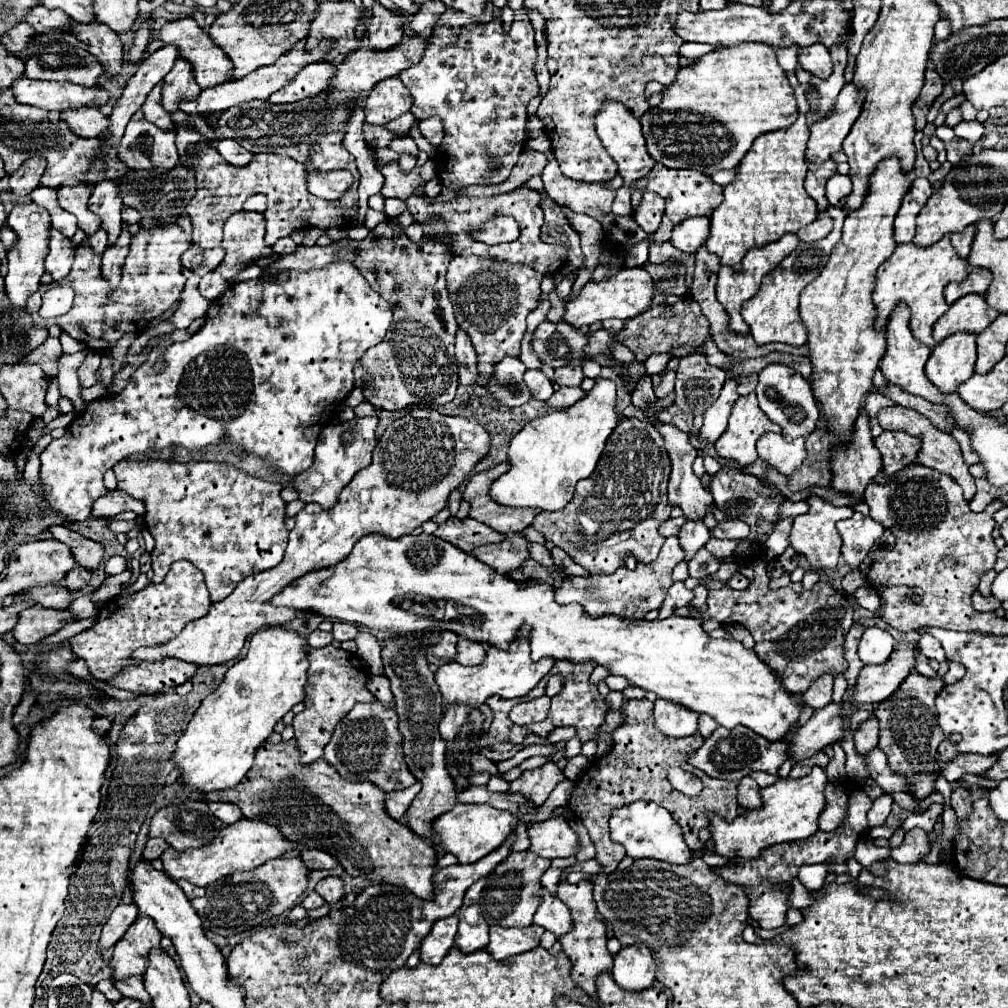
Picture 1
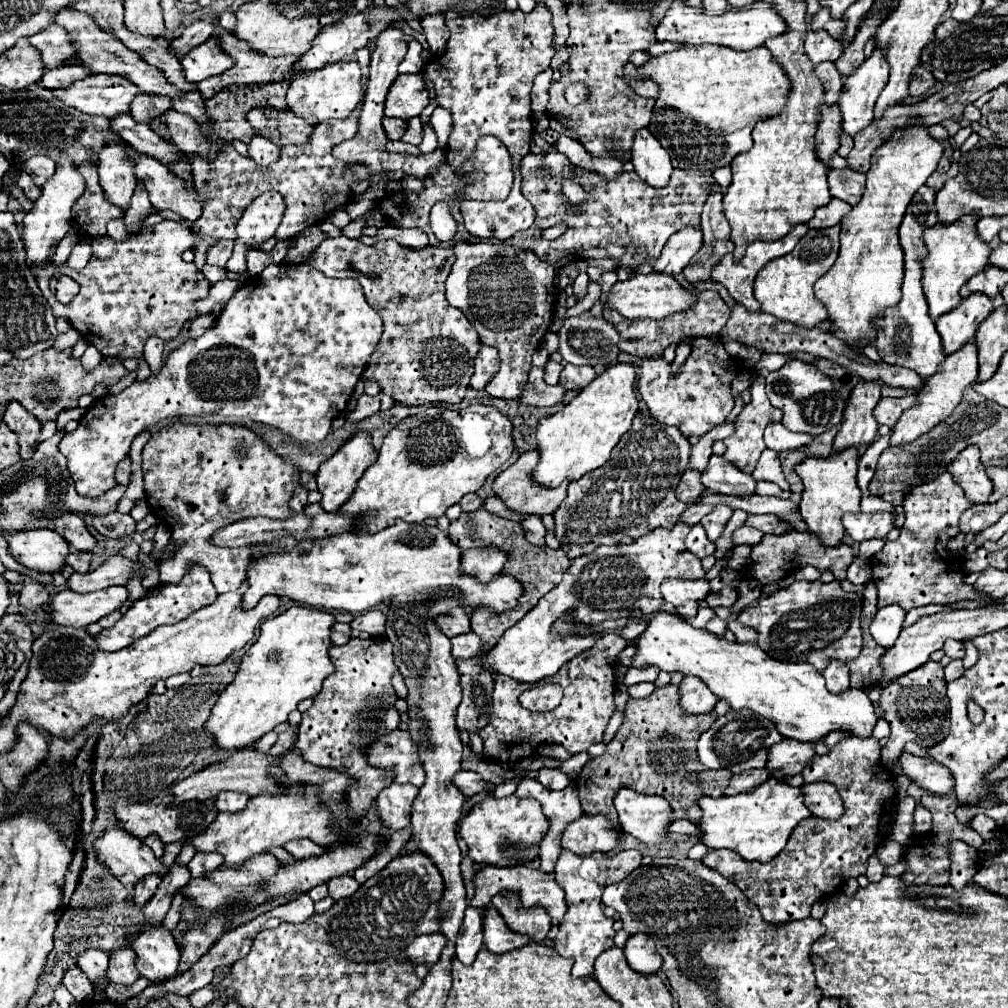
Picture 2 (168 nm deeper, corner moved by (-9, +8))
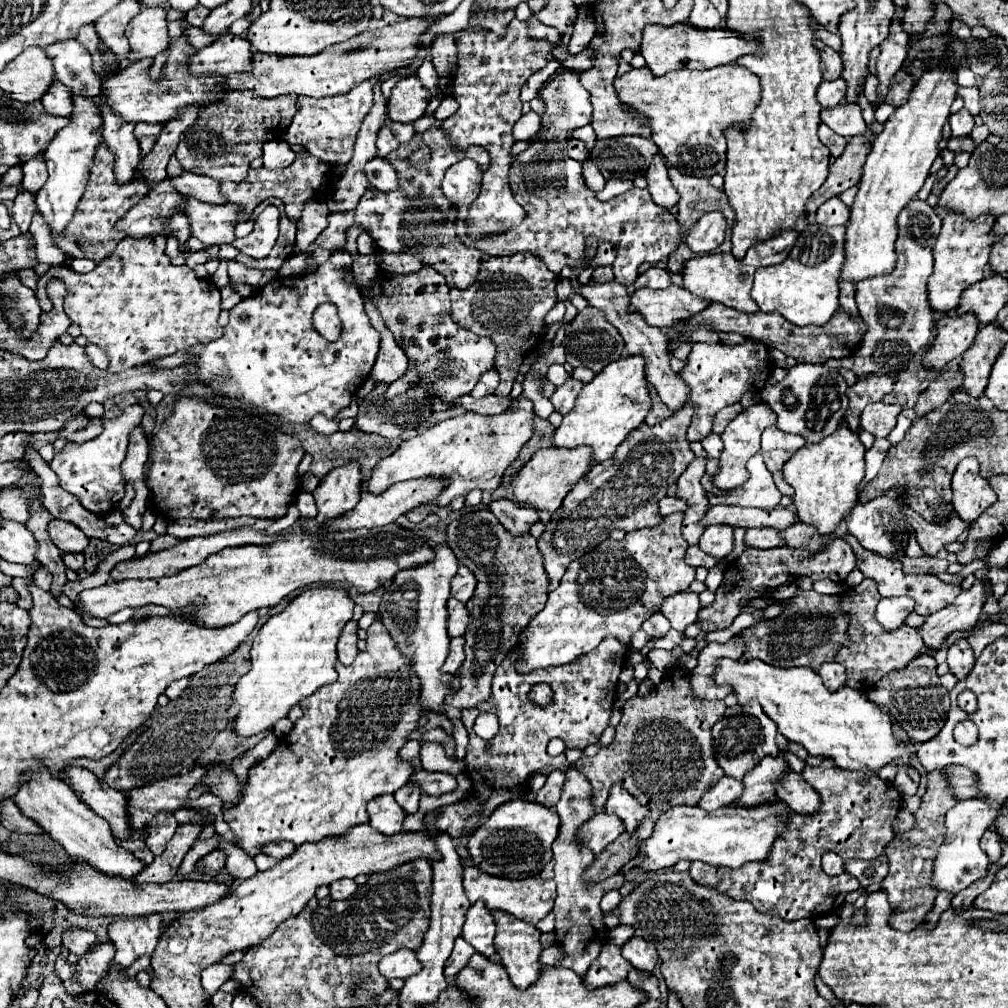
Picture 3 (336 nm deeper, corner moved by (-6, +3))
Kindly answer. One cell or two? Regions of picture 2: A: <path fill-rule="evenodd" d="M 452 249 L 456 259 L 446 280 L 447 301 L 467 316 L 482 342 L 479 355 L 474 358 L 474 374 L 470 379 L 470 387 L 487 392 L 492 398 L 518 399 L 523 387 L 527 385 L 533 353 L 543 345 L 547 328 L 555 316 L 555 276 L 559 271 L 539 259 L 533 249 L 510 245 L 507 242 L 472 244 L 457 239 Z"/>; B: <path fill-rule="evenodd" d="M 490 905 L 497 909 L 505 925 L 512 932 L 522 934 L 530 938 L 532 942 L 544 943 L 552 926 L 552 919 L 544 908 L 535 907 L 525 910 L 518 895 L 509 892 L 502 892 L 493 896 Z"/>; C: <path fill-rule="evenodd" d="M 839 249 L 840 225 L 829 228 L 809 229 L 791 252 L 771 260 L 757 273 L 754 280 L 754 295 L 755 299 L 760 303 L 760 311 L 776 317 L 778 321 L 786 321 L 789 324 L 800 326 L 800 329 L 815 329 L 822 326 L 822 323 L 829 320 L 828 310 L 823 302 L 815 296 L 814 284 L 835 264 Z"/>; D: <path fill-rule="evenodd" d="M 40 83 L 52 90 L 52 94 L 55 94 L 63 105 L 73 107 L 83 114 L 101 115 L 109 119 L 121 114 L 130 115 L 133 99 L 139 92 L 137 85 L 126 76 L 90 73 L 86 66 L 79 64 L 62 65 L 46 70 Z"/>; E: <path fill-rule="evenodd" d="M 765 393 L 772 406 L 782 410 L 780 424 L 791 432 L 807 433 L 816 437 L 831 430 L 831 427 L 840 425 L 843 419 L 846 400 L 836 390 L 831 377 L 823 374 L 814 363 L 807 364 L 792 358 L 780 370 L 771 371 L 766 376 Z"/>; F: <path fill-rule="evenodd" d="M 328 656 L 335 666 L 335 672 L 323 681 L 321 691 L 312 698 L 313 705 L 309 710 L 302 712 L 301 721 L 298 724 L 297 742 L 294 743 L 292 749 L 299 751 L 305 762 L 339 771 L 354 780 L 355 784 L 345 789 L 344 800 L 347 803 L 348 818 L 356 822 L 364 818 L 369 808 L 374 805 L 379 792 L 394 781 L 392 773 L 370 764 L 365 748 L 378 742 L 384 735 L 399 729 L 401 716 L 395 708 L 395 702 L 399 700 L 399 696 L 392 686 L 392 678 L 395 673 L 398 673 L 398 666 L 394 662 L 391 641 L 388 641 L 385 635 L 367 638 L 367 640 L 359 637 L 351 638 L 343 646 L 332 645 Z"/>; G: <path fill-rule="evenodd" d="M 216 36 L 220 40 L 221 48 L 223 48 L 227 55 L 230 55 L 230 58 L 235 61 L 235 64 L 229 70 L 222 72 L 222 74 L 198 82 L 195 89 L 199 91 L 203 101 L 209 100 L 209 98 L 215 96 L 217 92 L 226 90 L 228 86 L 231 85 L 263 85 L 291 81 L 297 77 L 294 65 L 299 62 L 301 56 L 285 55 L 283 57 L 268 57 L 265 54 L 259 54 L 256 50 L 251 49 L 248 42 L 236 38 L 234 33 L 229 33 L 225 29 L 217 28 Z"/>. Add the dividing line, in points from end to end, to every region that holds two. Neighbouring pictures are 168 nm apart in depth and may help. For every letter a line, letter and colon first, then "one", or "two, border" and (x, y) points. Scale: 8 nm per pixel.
A: two, border (482, 344), (485, 343), (493, 347), (499, 360), (499, 367), (486, 384), (484, 391)
B: one
C: one
D: two, border (89, 72), (83, 78), (52, 91)
E: one
F: one
G: one

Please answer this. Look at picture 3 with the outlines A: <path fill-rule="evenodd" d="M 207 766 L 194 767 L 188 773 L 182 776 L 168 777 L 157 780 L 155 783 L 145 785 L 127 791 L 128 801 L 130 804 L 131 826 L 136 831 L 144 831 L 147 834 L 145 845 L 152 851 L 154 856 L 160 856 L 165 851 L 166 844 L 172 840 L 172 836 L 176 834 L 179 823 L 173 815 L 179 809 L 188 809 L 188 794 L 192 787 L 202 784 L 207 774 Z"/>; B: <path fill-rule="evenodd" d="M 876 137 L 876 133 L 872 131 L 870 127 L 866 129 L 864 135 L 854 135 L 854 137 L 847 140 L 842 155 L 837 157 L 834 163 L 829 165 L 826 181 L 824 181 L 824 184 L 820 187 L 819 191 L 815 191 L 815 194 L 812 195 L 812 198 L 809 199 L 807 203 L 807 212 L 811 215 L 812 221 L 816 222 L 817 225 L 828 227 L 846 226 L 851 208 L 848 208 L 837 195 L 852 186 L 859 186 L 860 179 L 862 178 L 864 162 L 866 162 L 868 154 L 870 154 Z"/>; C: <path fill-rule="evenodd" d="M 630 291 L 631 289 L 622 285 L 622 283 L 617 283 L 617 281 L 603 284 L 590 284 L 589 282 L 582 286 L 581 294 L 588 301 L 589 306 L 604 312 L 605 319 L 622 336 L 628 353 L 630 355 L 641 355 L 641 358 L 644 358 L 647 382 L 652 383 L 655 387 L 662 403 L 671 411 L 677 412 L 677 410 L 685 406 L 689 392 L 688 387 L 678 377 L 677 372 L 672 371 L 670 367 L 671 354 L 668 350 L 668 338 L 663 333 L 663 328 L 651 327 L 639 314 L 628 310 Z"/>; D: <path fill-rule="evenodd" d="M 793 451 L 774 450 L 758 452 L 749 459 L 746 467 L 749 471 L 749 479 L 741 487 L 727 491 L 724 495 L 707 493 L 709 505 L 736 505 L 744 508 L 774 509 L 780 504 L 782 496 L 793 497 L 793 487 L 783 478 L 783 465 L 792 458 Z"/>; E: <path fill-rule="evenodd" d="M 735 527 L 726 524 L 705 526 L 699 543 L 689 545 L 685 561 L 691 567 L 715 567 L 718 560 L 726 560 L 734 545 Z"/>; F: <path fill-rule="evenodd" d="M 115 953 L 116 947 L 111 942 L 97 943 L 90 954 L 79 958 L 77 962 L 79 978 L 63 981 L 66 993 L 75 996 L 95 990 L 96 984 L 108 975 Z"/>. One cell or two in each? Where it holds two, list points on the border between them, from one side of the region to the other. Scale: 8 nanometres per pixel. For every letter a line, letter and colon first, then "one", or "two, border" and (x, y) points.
A: two, border (172, 815), (161, 813), (145, 830)
B: two, border (836, 196), (828, 198), (812, 215)
C: one
D: two, border (762, 453), (765, 467), (772, 475), (775, 486), (783, 495)
E: two, border (696, 544), (707, 552), (717, 560)
F: one

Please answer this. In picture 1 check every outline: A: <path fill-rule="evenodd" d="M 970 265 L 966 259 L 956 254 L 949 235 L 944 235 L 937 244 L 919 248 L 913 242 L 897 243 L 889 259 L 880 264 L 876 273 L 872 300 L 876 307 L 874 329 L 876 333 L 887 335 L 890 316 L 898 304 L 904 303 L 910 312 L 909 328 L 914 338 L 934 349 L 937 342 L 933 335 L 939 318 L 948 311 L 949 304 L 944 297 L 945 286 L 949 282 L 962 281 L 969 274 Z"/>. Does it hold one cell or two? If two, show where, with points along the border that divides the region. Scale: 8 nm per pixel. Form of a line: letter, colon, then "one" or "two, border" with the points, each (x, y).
A: one

